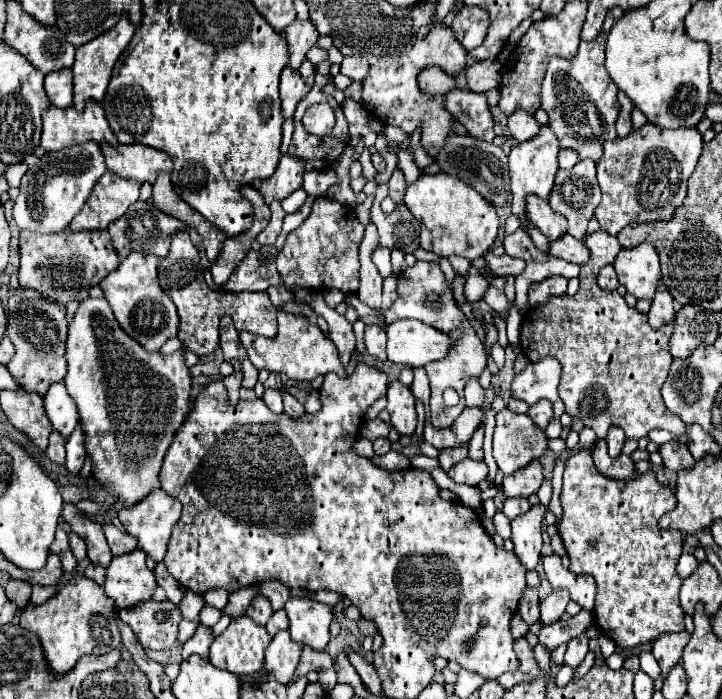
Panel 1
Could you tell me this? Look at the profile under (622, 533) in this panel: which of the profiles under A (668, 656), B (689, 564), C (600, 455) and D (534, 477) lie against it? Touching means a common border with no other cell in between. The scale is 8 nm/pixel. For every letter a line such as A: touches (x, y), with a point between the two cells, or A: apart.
A: touches (666, 632)
B: touches (676, 566)
C: touches (603, 473)
D: apart

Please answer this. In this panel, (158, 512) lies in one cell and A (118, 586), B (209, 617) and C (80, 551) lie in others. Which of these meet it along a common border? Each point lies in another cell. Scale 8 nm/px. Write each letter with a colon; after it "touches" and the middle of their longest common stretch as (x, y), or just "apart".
A: touches (144, 551)
B: apart
C: apart

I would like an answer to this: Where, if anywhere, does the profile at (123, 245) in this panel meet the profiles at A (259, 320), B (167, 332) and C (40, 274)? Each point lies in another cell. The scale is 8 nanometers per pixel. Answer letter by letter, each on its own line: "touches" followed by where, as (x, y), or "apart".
A: touches (171, 241)
B: touches (141, 253)
C: touches (112, 245)

